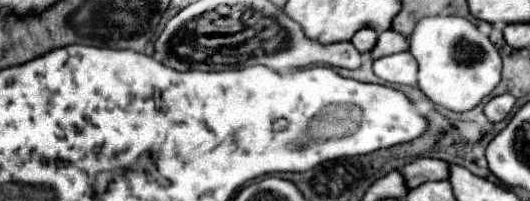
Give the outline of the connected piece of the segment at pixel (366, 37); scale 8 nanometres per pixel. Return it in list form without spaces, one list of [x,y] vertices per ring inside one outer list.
[[[364,27],[364,29],[360,29],[360,31],[354,33],[352,45],[356,45],[356,49],[360,49],[362,55],[366,55],[376,45],[376,39],[378,39],[378,33],[374,29]]]

